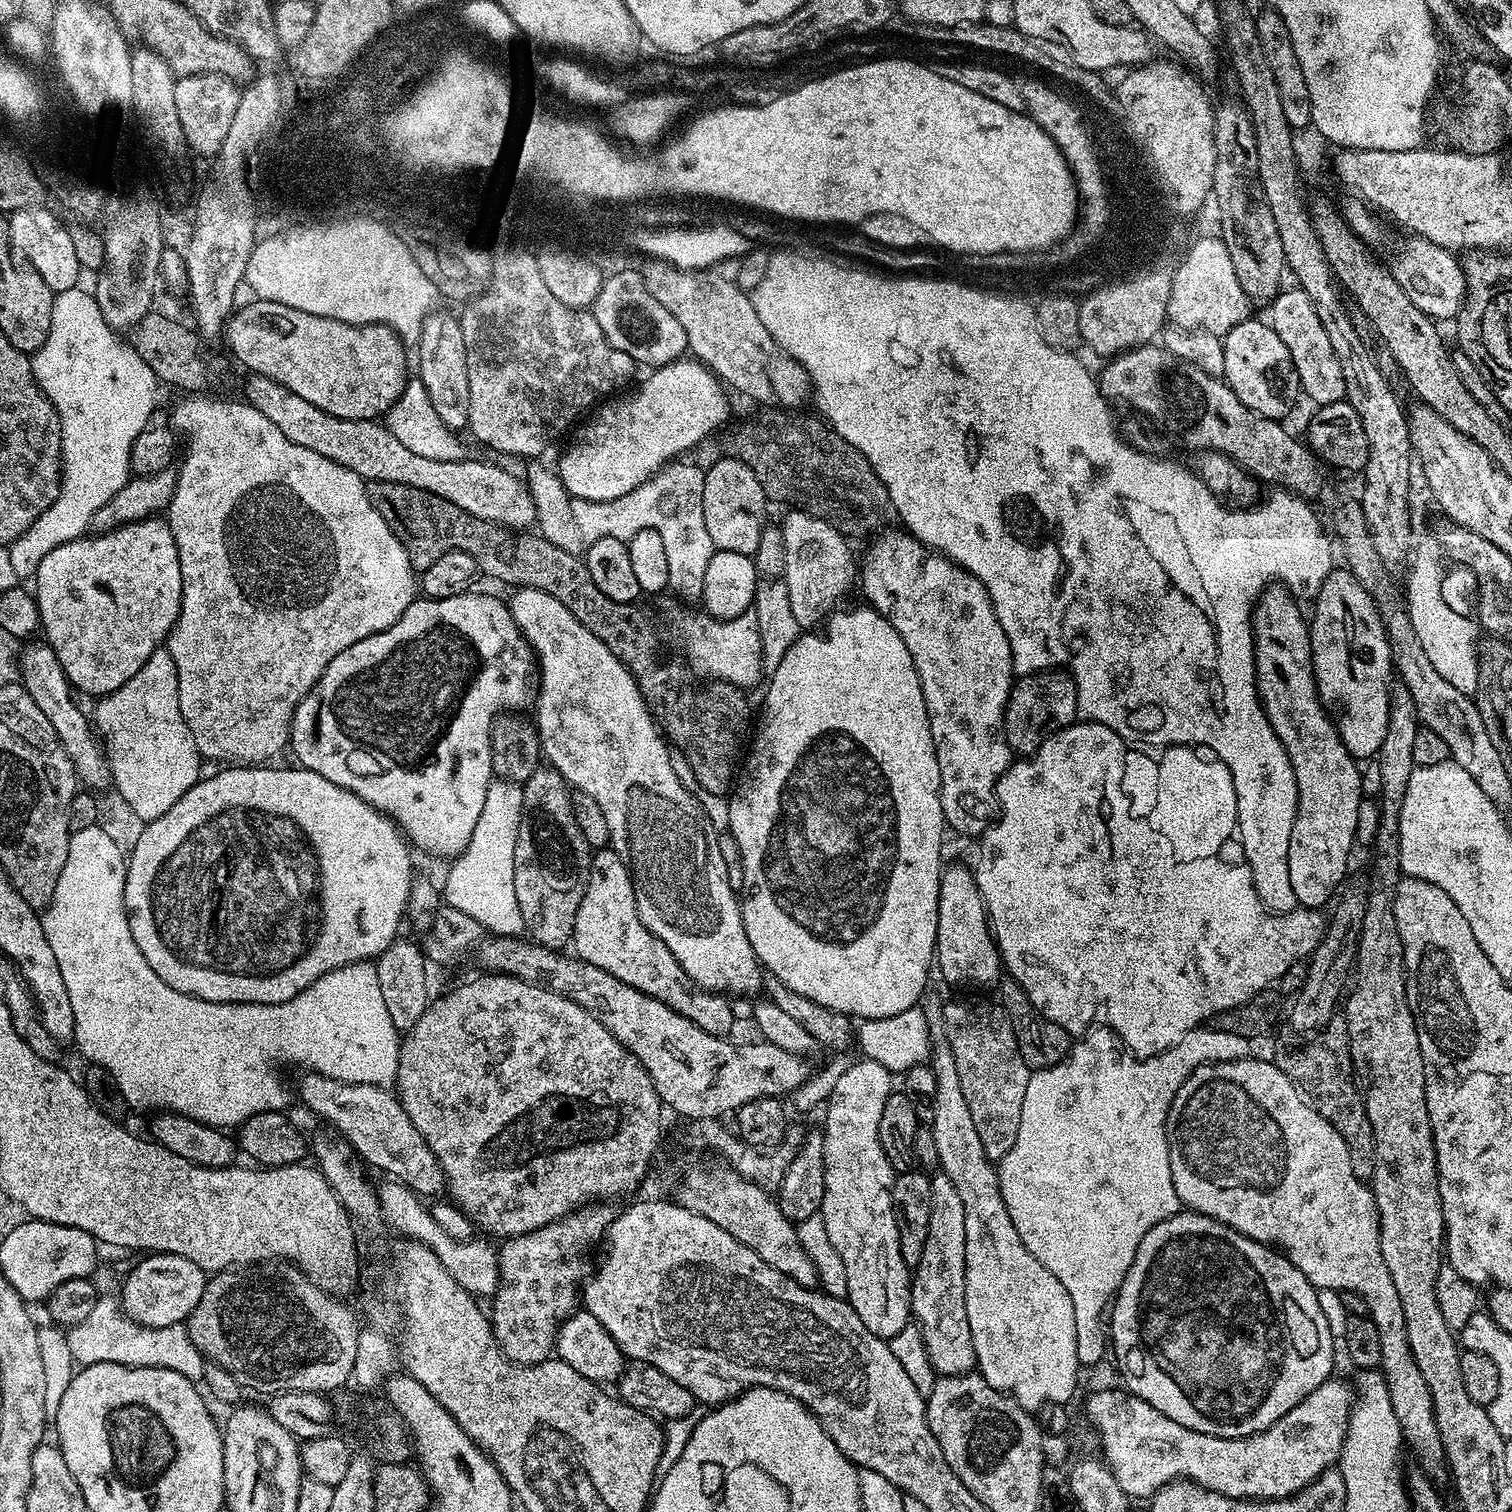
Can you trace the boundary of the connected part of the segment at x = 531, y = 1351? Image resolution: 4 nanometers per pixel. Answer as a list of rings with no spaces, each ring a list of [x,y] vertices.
[[[596,1202],[578,1208],[553,1224],[499,1245],[500,1285],[491,1301],[490,1319],[500,1351],[513,1364],[540,1364],[553,1355],[560,1325],[578,1308],[578,1293],[586,1276],[584,1255],[605,1239],[613,1222],[610,1205]]]

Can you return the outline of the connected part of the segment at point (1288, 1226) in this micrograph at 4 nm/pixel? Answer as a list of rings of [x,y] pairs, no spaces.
[[[1258,1060],[1222,1061],[1214,1064],[1203,1064],[1174,1094],[1174,1102],[1168,1111],[1168,1153],[1170,1154],[1170,1174],[1174,1178],[1174,1190],[1178,1190],[1178,1198],[1185,1209],[1197,1212],[1200,1216],[1209,1216],[1212,1220],[1222,1222],[1227,1228],[1233,1228],[1238,1234],[1242,1234],[1251,1240],[1257,1240],[1259,1244],[1269,1245],[1287,1256],[1289,1262],[1298,1266],[1302,1274],[1306,1274],[1308,1281],[1317,1288],[1334,1288],[1337,1292],[1353,1292],[1358,1294],[1366,1302],[1374,1326],[1378,1326],[1378,1334],[1382,1334],[1382,1362],[1380,1368],[1384,1373],[1384,1380],[1390,1390],[1390,1402],[1394,1402],[1394,1414],[1398,1414],[1400,1428],[1404,1431],[1404,1439],[1413,1448],[1420,1458],[1419,1467],[1434,1482],[1445,1479],[1444,1447],[1440,1441],[1438,1422],[1434,1418],[1432,1399],[1430,1398],[1430,1386],[1426,1386],[1426,1378],[1418,1370],[1414,1362],[1414,1354],[1410,1350],[1410,1342],[1406,1338],[1406,1318],[1402,1314],[1402,1298],[1398,1298],[1398,1290],[1394,1287],[1394,1278],[1390,1278],[1390,1270],[1386,1270],[1386,1262],[1382,1258],[1382,1246],[1380,1245],[1380,1214],[1376,1209],[1376,1199],[1371,1187],[1365,1181],[1354,1176],[1351,1166],[1351,1158],[1347,1142],[1306,1099],[1304,1093],[1298,1087],[1296,1081],[1283,1072],[1276,1063],[1268,1063]]]

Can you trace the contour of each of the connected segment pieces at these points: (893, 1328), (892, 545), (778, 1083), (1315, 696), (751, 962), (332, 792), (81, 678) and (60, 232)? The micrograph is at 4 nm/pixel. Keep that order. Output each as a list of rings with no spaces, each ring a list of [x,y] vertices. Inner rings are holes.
[[[860,1058],[857,1064],[849,1063],[838,1078],[832,1095],[826,1101],[828,1113],[824,1116],[824,1161],[826,1162],[826,1182],[820,1215],[825,1219],[827,1237],[838,1250],[843,1265],[846,1266],[847,1301],[854,1314],[862,1318],[862,1326],[870,1330],[880,1340],[890,1341],[910,1324],[912,1314],[912,1277],[908,1263],[902,1258],[898,1222],[894,1214],[892,1181],[894,1169],[882,1150],[878,1138],[878,1122],[882,1122],[882,1109],[886,1098],[894,1091],[893,1073],[886,1066],[874,1060]]]
[[[881,531],[871,541],[873,544],[869,546],[868,553],[864,556],[864,564],[862,560],[858,568],[858,588],[864,591],[864,596],[868,599],[865,601],[875,608],[878,614],[882,614],[882,618],[886,618],[886,622],[890,622],[890,626],[894,626],[894,630],[898,630],[898,638],[902,638],[902,642],[906,642],[906,650],[910,650],[910,658],[914,658],[914,666],[918,670],[920,681],[922,682],[922,694],[924,695],[926,710],[930,718],[932,737],[936,743],[938,774],[940,775],[940,801],[944,811],[944,823],[951,831],[953,828],[954,831],[961,832],[964,836],[979,838],[997,819],[998,801],[996,798],[996,787],[1000,781],[1000,775],[1007,770],[1009,764],[1013,763],[1014,760],[1013,750],[1009,746],[1007,738],[1004,737],[1004,708],[1008,705],[1008,696],[1012,692],[1014,683],[1010,642],[1006,638],[1006,630],[1002,630],[1002,626],[994,614],[994,606],[990,602],[988,592],[982,586],[982,582],[978,582],[978,578],[974,578],[966,569],[959,568],[948,557],[941,556],[939,552],[933,552],[931,548],[921,544],[915,536],[907,531],[892,531]]]
[[[492,936],[488,938],[479,947],[478,953],[480,952],[480,960],[485,964],[485,969],[491,970],[496,974],[507,974],[509,976],[517,976],[519,980],[527,980],[529,984],[539,984],[543,987],[550,989],[552,992],[561,992],[564,996],[570,997],[574,1002],[578,1002],[578,1006],[582,1006],[588,1012],[595,1012],[598,1022],[602,1022],[602,1026],[606,1026],[606,1030],[610,1030],[610,1034],[614,1034],[614,1038],[622,1046],[626,1046],[630,1050],[630,1054],[634,1054],[634,1058],[638,1058],[638,1062],[642,1062],[642,1066],[646,1070],[646,1074],[650,1074],[650,1078],[654,1082],[654,1090],[660,1095],[660,1103],[665,1109],[673,1108],[680,1116],[685,1116],[685,1121],[691,1122],[694,1120],[720,1120],[724,1118],[724,1115],[735,1113],[737,1108],[740,1108],[746,1102],[754,1102],[754,1098],[766,1098],[767,1096],[775,1096],[777,1098],[784,1098],[784,1095],[795,1093],[798,1086],[802,1086],[808,1081],[810,1075],[810,1069],[803,1055],[799,1053],[788,1053],[786,1050],[782,1050],[779,1046],[774,1046],[765,1042],[753,1042],[744,1043],[742,1045],[732,1045],[728,1039],[722,1036],[715,1036],[710,1034],[706,1030],[702,1030],[696,1025],[693,1020],[686,1018],[682,1014],[678,1014],[670,1006],[666,1006],[658,998],[654,998],[650,994],[646,994],[642,990],[638,990],[634,986],[630,986],[626,982],[622,982],[618,978],[614,978],[614,974],[610,974],[606,970],[602,970],[598,966],[588,964],[585,960],[579,958],[573,958],[571,955],[560,956],[559,951],[551,948],[544,948],[540,944],[535,942],[529,942],[524,938],[517,938],[514,936]]]
[[[1276,582],[1265,588],[1264,593],[1256,601],[1255,608],[1252,609],[1252,647],[1256,650],[1256,688],[1260,692],[1260,703],[1264,705],[1264,717],[1274,726],[1274,734],[1282,742],[1286,754],[1290,758],[1290,766],[1294,766],[1294,778],[1298,786],[1298,806],[1296,807],[1296,817],[1294,818],[1294,830],[1290,830],[1290,850],[1288,851],[1288,865],[1290,866],[1290,887],[1294,889],[1294,898],[1297,905],[1302,907],[1314,907],[1321,905],[1328,892],[1334,887],[1345,883],[1344,876],[1349,875],[1347,859],[1356,843],[1356,827],[1358,826],[1358,810],[1362,799],[1360,793],[1360,768],[1356,757],[1350,755],[1346,746],[1342,742],[1340,732],[1336,728],[1336,722],[1328,715],[1323,704],[1320,703],[1320,692],[1316,688],[1316,675],[1312,669],[1312,633],[1309,621],[1306,619],[1306,612],[1300,609],[1301,601],[1288,591],[1283,583]]]
[[[517,587],[513,592],[516,593],[513,594],[512,600],[510,599],[512,617],[520,631],[524,633],[528,643],[532,645],[539,671],[542,673],[538,680],[534,723],[536,729],[540,731],[540,746],[543,755],[546,757],[547,763],[559,770],[562,778],[568,781],[573,789],[590,794],[590,798],[594,798],[594,802],[598,802],[602,814],[606,814],[606,826],[610,826],[610,846],[622,857],[624,865],[628,867],[628,873],[632,875],[634,898],[642,922],[652,935],[657,936],[668,947],[670,954],[674,954],[678,966],[682,966],[682,970],[686,970],[688,977],[694,983],[699,984],[701,988],[721,994],[756,991],[759,993],[762,988],[762,975],[760,976],[762,965],[750,946],[750,938],[746,938],[738,892],[737,889],[736,892],[732,889],[733,877],[728,875],[726,862],[722,859],[722,850],[718,850],[720,833],[717,832],[716,827],[712,825],[710,818],[705,814],[703,803],[699,799],[696,801],[688,793],[686,785],[680,784],[680,776],[676,773],[675,766],[672,765],[671,754],[668,753],[670,744],[667,739],[662,738],[661,729],[658,727],[651,710],[648,709],[648,704],[642,698],[638,682],[632,677],[626,665],[606,646],[606,642],[602,642],[597,636],[590,634],[590,630],[586,630],[586,626],[582,626],[582,622],[578,622],[578,618],[574,618],[574,614],[570,614],[570,610],[566,610],[566,606],[562,606],[562,602],[558,602],[558,598],[537,588]]]
[[[228,766],[220,770],[217,776],[205,775],[197,780],[194,787],[186,790],[186,794],[182,794],[182,798],[178,798],[178,802],[174,802],[174,806],[170,806],[170,810],[166,810],[166,814],[162,814],[162,818],[149,820],[141,827],[144,829],[141,830],[140,837],[137,838],[136,845],[132,848],[132,857],[129,860],[127,857],[126,871],[122,876],[122,908],[126,913],[126,923],[134,934],[134,942],[138,942],[138,950],[142,950],[142,958],[146,958],[146,962],[150,962],[150,970],[154,970],[154,974],[158,974],[158,978],[162,978],[162,982],[174,986],[174,990],[178,990],[182,994],[190,994],[203,1000],[222,1002],[223,1004],[277,1004],[278,1002],[286,1002],[297,996],[302,990],[306,990],[315,980],[322,978],[322,974],[333,972],[347,964],[375,961],[376,957],[380,956],[392,944],[397,943],[396,931],[399,930],[400,923],[405,923],[408,899],[414,881],[414,873],[412,874],[413,849],[410,847],[404,832],[398,827],[396,820],[380,812],[374,805],[367,804],[358,794],[334,786],[334,782],[322,778],[322,774],[314,774],[309,768],[299,766],[291,766],[292,768],[268,767],[272,766]]]
[[[149,518],[134,524],[122,525],[112,532],[84,534],[79,540],[65,540],[62,546],[50,550],[50,554],[46,554],[46,558],[42,558],[34,577],[34,583],[36,583],[34,595],[40,611],[43,639],[54,650],[58,662],[62,662],[62,670],[66,674],[68,683],[73,688],[95,694],[97,697],[118,690],[118,686],[130,682],[130,678],[134,678],[134,674],[138,674],[138,670],[142,670],[142,666],[150,658],[150,654],[154,654],[154,650],[162,647],[171,636],[182,606],[182,566],[178,562],[178,546],[174,542],[174,534],[170,530],[168,521],[164,518]]]
[[[47,207],[23,208],[9,215],[8,241],[13,255],[32,267],[52,292],[73,291],[79,284],[82,269],[74,252],[72,238],[65,225],[61,225]]]

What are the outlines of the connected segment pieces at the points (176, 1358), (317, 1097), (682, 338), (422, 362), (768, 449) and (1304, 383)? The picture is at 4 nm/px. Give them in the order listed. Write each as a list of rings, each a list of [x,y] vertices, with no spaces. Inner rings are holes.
[[[110,1292],[102,1294],[102,1308],[96,1314],[96,1338],[90,1338],[90,1360],[98,1362],[110,1362],[116,1365],[125,1365],[128,1368],[162,1368],[174,1370],[193,1382],[203,1381],[204,1365],[206,1363],[203,1354],[200,1353],[187,1338],[180,1340],[176,1334],[150,1334],[149,1329],[143,1328],[138,1322],[134,1322],[122,1311],[121,1299]]]
[[[305,1071],[300,1080],[300,1100],[316,1116],[321,1116],[332,1128],[341,1132],[343,1139],[355,1150],[356,1155],[369,1169],[377,1168],[385,1172],[385,1177],[391,1178],[395,1183],[404,1184],[412,1189],[417,1196],[429,1198],[436,1196],[440,1191],[445,1191],[446,1181],[444,1171],[426,1138],[410,1122],[406,1110],[402,1110],[399,1099],[389,1089],[370,1086],[369,1084],[351,1084],[350,1082],[338,1082],[329,1076],[323,1076],[317,1072]]]
[[[639,271],[609,275],[590,311],[598,326],[602,326],[608,344],[630,354],[637,365],[673,364],[688,352],[686,330],[682,330],[678,318],[674,318],[674,314],[670,314],[670,310],[666,310],[650,290],[646,290],[644,277]]]
[[[441,310],[426,317],[416,341],[418,347],[418,378],[426,386],[431,405],[442,422],[454,432],[464,430],[469,418],[469,378],[467,377],[466,344],[459,319]]]
[[[772,410],[767,414],[769,416],[738,425],[725,438],[724,444],[729,457],[754,470],[769,501],[776,503],[777,500],[788,504],[784,506],[789,509],[822,518],[822,522],[830,522],[830,526],[846,538],[871,537],[889,527],[888,519],[894,516],[892,499],[866,456],[819,419],[811,420],[800,416],[804,414],[789,414],[784,410]]]
[[[1292,286],[1292,289],[1281,290],[1273,297],[1271,303],[1267,305],[1268,316],[1267,323],[1272,325],[1274,334],[1286,342],[1290,350],[1290,358],[1294,362],[1294,370],[1300,379],[1300,387],[1305,397],[1309,396],[1313,400],[1313,405],[1333,404],[1339,400],[1345,399],[1346,396],[1346,378],[1342,378],[1342,366],[1338,366],[1338,358],[1334,354],[1334,346],[1330,346],[1330,337],[1326,330],[1322,328],[1322,322],[1318,320],[1318,314],[1314,312],[1314,306],[1310,298],[1302,291],[1299,286]]]

